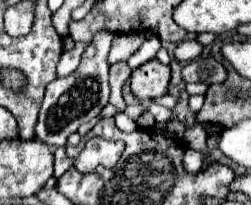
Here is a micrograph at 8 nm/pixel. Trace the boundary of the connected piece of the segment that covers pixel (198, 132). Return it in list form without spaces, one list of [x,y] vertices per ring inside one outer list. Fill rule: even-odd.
[[[192,127],[192,129],[188,129],[186,135],[184,135],[184,139],[186,139],[188,147],[200,151],[200,153],[204,155],[204,161],[208,161],[208,151],[210,151],[210,149],[206,147],[206,133],[204,133],[202,127]]]

